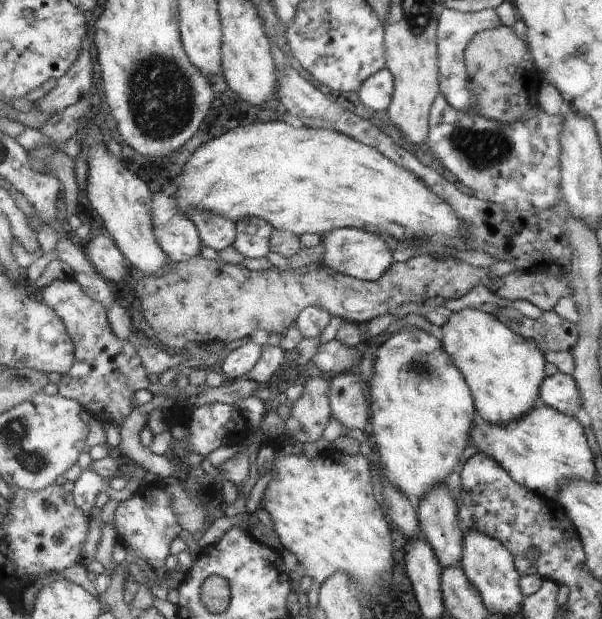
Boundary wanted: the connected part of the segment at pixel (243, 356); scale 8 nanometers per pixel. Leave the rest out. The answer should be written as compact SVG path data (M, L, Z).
M253 342L247 343L231 352L222 363L221 374L227 380L247 376L260 362L264 347Z

